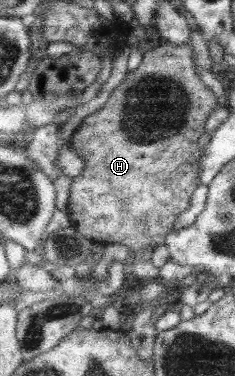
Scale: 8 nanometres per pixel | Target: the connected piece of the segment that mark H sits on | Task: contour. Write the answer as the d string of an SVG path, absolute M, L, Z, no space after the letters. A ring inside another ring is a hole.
M160 42L154 49L141 54L138 68L132 72L128 72L124 80L119 85L116 85L116 88L110 93L107 101L101 106L101 109L84 117L78 128L70 135L67 146L69 149L73 149L83 161L83 168L80 175L71 179L66 211L64 212L69 218L70 226L80 233L82 237L96 244L120 243L120 245L128 247L132 254L138 254L144 247L148 247L148 245L153 247L163 244L165 235L172 231L172 225L174 225L174 220L178 217L178 214L188 207L190 195L197 185L199 185L197 181L198 167L196 167L196 160L200 156L200 151L198 150L196 141L200 134L204 132L205 118L218 107L216 97L212 96L212 93L204 85L201 85L197 79L193 69L191 53L191 47L187 44L174 46L167 42ZM100 183L106 185L106 191L102 191L102 193L98 191L100 189Z

